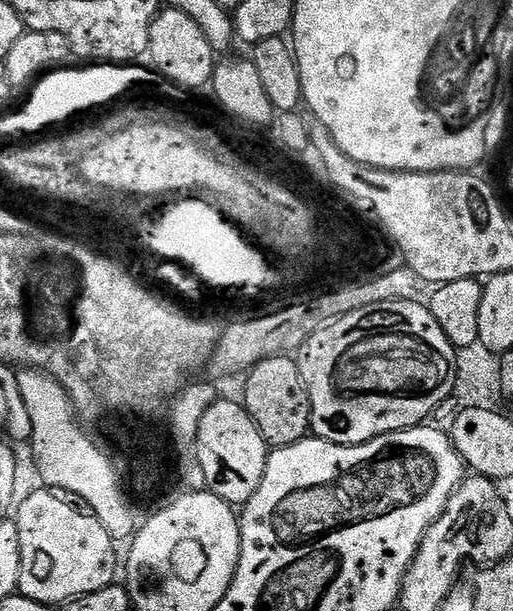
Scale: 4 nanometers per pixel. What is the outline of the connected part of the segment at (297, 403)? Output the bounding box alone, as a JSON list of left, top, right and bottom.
[245,355,310,449]

